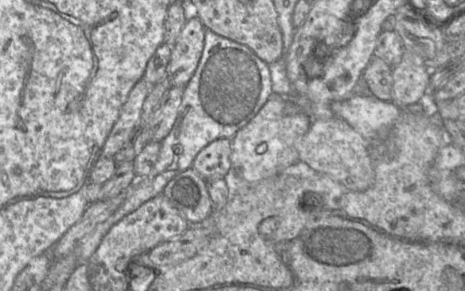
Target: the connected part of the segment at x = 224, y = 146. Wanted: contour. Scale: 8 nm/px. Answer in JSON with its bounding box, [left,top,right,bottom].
[192,138,231,180]

